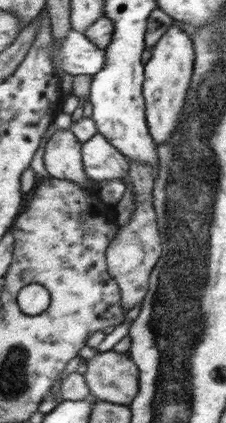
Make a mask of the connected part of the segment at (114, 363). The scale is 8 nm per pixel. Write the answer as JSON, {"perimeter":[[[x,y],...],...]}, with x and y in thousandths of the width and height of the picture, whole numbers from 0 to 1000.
{"perimeter":[[[500,827],[438,832],[412,849],[381,853],[385,879],[372,884],[398,931],[438,948],[571,957],[611,929],[611,865],[562,835],[518,835]]]}

